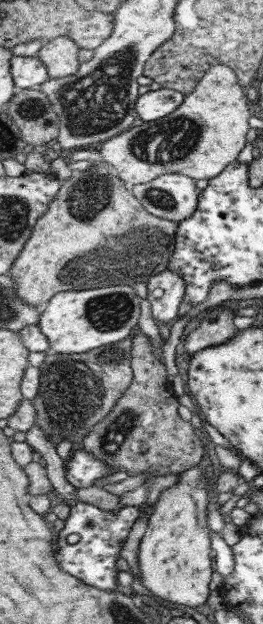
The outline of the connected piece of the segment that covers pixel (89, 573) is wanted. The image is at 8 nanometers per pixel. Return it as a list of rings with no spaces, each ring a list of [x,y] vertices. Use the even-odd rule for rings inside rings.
[[[85,502],[70,503],[70,511],[64,520],[62,530],[54,533],[54,540],[58,544],[56,562],[60,564],[60,568],[64,572],[76,576],[84,584],[90,584],[100,590],[116,591],[118,569],[115,568],[115,562],[119,558],[123,542],[138,516],[137,507],[130,505],[116,510],[116,514],[112,514],[110,511],[102,511],[97,506]],[[69,534],[78,534],[78,542],[68,544],[66,537]]]

